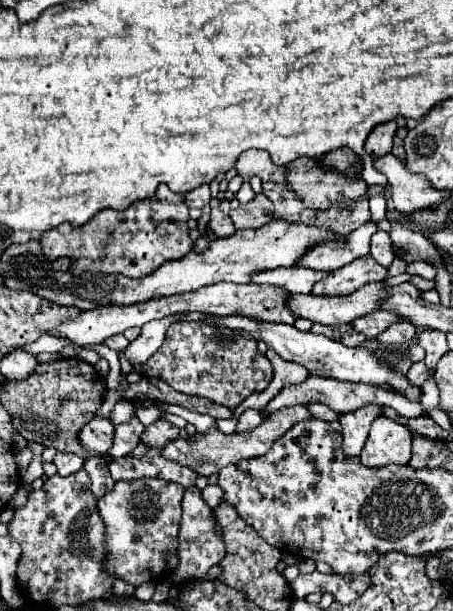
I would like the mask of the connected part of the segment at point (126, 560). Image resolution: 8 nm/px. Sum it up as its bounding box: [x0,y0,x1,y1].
[98,478,180,586]

